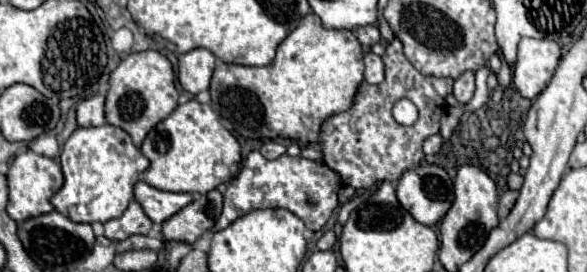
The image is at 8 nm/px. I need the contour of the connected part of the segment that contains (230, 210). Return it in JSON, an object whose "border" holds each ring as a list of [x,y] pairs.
{"border":[[[250,152],[244,160],[240,174],[228,182],[224,194],[224,212],[210,232],[212,234],[220,232],[236,218],[242,218],[252,210],[266,210],[266,208],[290,210],[306,224],[308,230],[318,232],[324,228],[334,208],[338,206],[336,192],[340,190],[340,186],[342,186],[340,174],[328,168],[324,162],[306,160],[302,156],[288,156],[288,154],[282,154],[276,160],[266,160],[264,156],[260,156],[260,152]]]}

